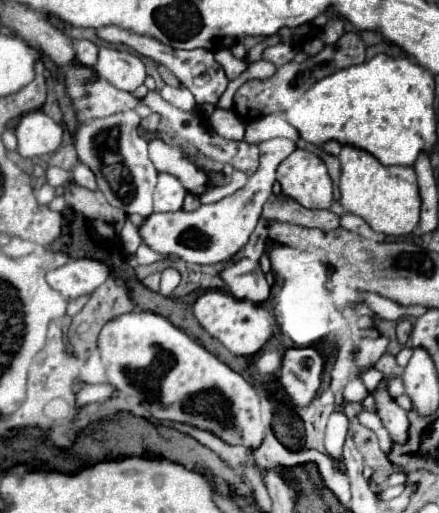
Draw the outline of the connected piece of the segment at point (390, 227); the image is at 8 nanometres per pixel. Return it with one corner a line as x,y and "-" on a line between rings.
345,145
339,153
341,161
341,181
339,181
339,193
341,193
341,205
347,213
355,213
367,221
367,225
385,235
409,235
419,225
419,209
421,209
421,195
417,185
417,175
413,167
385,167
381,165
373,155
367,151
355,149

